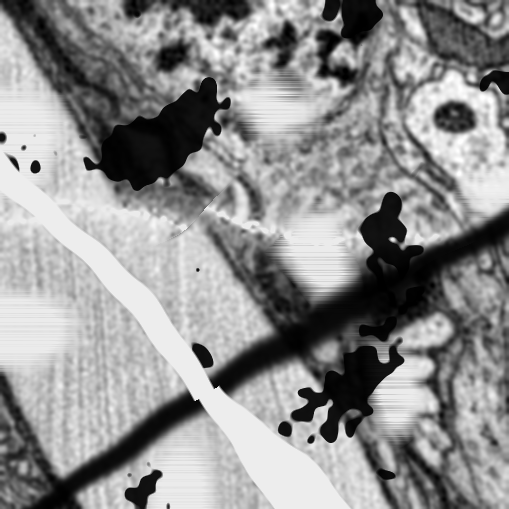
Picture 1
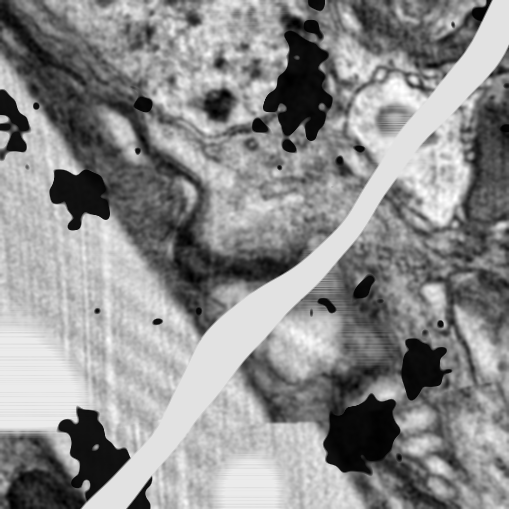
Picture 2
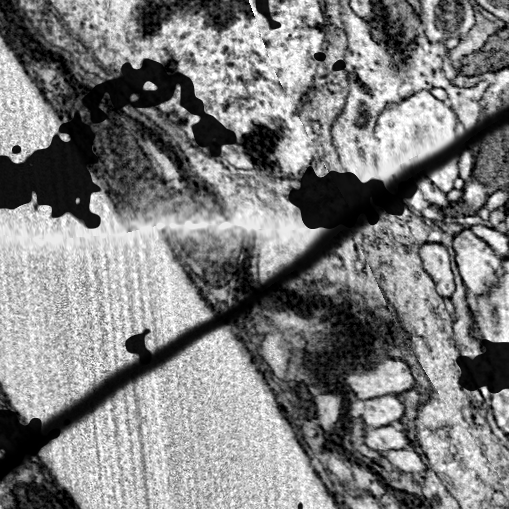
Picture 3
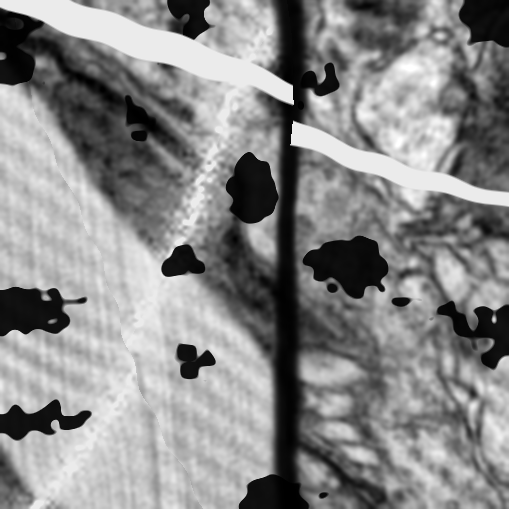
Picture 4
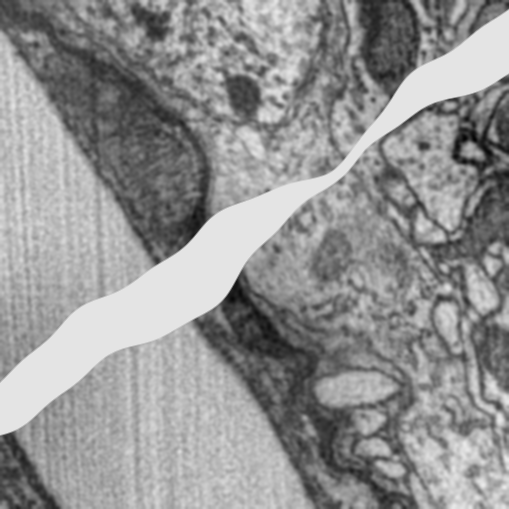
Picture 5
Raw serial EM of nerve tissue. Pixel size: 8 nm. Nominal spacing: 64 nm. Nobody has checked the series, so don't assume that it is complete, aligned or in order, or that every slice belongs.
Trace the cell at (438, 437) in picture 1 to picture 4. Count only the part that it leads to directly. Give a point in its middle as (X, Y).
(358, 454)

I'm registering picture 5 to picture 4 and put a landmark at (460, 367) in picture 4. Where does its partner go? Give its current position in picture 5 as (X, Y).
(487, 382)

